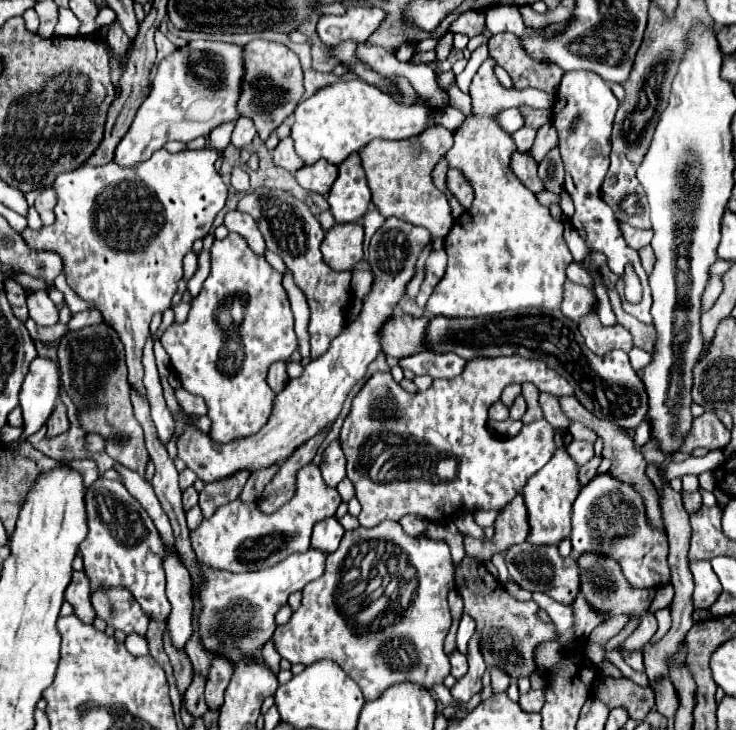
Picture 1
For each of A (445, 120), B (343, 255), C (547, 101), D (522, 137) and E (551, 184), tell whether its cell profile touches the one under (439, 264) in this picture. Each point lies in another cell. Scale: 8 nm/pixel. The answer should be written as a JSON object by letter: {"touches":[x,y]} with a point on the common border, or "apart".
{"A":"apart","B":"apart","C":{"touches":[440,277]},"D":"apart","E":"apart"}

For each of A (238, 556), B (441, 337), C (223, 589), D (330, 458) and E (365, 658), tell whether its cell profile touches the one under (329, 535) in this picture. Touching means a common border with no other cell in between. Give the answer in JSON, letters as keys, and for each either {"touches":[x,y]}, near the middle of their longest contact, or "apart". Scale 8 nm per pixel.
{"A":{"touches":[314,525]},"B":"apart","C":{"touches":[319,550]},"D":"apart","E":{"touches":[339,543]}}

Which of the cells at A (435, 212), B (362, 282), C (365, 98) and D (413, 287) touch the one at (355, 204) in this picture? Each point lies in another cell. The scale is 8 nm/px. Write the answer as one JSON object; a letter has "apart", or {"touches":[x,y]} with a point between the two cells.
{"A":{"touches":[365,177]},"B":"apart","C":{"touches":[347,156]},"D":"apart"}

